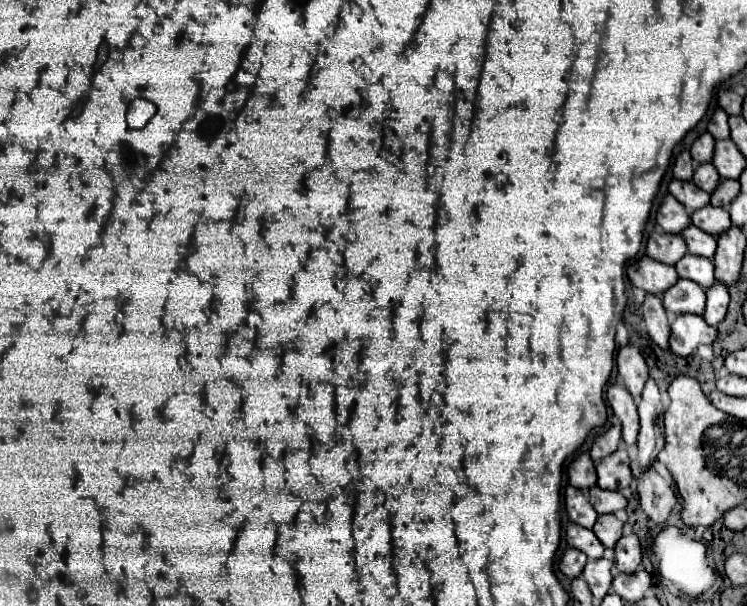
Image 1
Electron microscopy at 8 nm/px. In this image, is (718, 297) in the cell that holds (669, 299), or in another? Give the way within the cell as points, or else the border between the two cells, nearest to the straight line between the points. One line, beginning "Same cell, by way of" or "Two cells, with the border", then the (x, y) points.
Two cells, with the border (702, 316), (705, 312), (707, 302), (706, 290)

